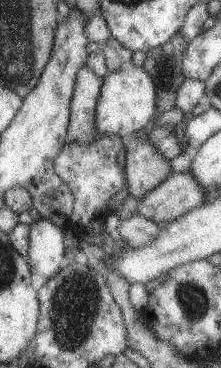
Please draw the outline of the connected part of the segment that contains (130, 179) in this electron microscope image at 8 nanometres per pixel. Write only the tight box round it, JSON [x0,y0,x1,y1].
[124,138,172,202]

